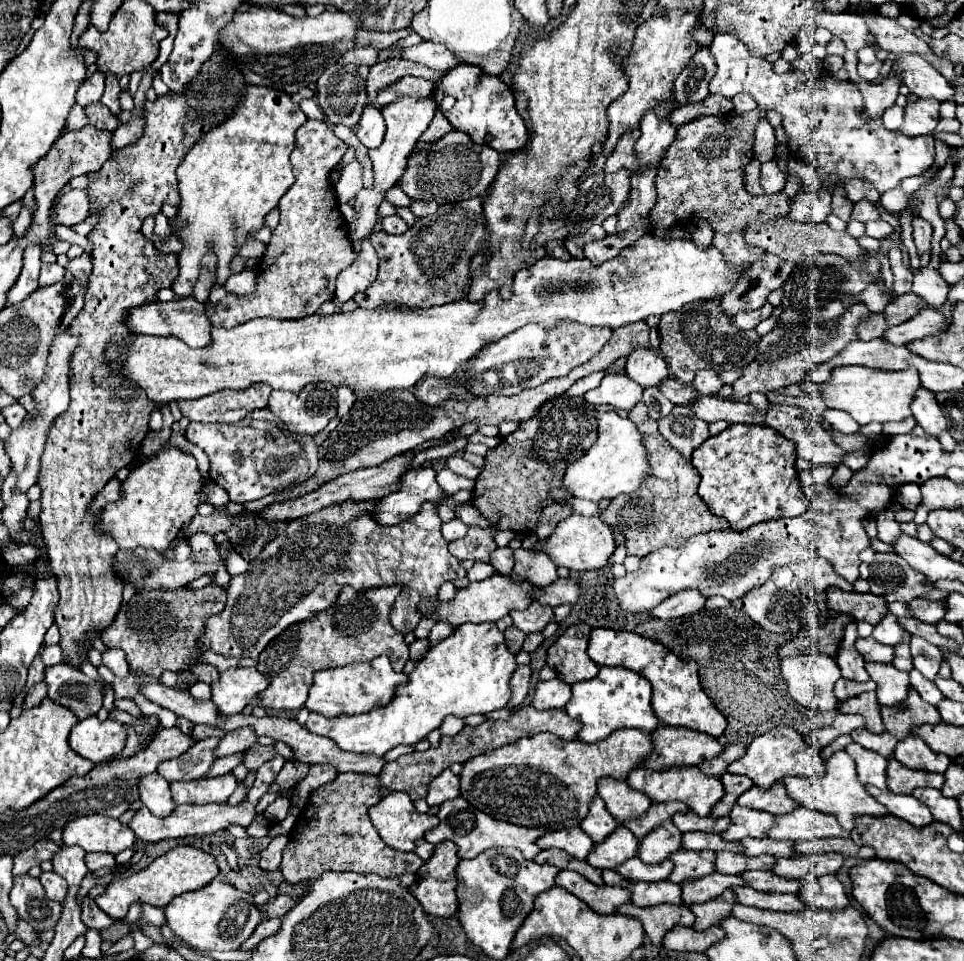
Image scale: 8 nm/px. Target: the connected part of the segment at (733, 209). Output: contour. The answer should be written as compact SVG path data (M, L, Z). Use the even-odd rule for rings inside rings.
M759 109L749 113L707 115L683 123L677 129L675 141L665 149L657 173L657 203L651 209L653 227L671 227L685 219L707 219L715 231L715 245L733 265L751 265L763 257L763 251L743 241L741 229L749 221L779 217L789 213L789 199L785 193L749 195L743 185L745 165L755 159L753 135L761 115Z

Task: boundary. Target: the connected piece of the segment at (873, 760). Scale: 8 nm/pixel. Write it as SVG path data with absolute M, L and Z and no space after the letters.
M857 743L845 747L845 751L857 763L857 777L863 785L875 785L879 789L887 789L887 759L879 753L873 753Z

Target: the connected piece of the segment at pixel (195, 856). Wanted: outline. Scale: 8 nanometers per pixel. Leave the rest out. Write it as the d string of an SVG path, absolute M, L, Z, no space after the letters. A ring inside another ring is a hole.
M177 845L173 849L169 849L165 855L157 857L147 869L133 873L127 879L113 879L105 893L95 897L95 903L111 917L111 919L125 919L129 905L133 901L141 901L141 903L149 903L155 907L165 907L171 903L173 897L185 893L185 891L195 891L201 889L203 885L207 885L211 879L215 879L215 875L219 873L219 867L215 863L215 857L211 853L205 853L197 847L189 847L189 845Z

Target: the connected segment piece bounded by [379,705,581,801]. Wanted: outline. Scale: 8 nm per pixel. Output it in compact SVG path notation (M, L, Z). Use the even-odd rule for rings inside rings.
M529 705L529 707L515 709L511 719L507 719L507 721L485 721L485 723L481 723L477 727L465 725L457 735L453 735L453 737L441 737L439 747L429 747L427 751L413 751L413 753L401 755L399 759L395 759L391 763L385 763L383 771L379 773L379 791L381 791L381 797L387 797L391 791L405 791L411 797L411 801L423 799L429 783L443 769L451 767L453 763L465 763L471 757L477 757L481 753L489 753L493 749L505 747L505 745L511 745L517 739L535 735L539 731L547 731L547 733L553 733L553 735L557 735L561 739L567 739L567 741L571 739L573 741L573 739L577 739L577 733L581 731L581 721L571 719L565 713L565 709L537 711L537 709L533 709Z

